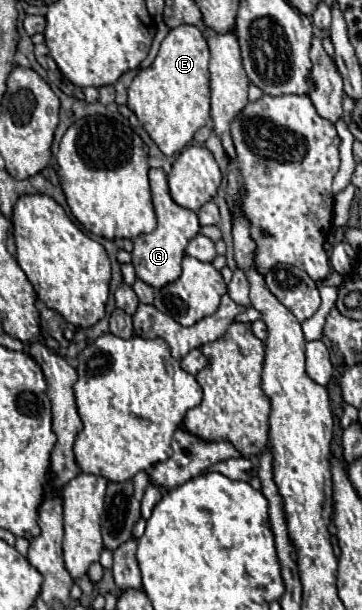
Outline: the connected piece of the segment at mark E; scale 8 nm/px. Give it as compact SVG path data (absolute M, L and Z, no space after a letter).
M179 25L163 39L151 67L141 69L129 85L127 107L137 115L149 137L169 157L179 153L203 125L211 125L209 115L209 47L195 25Z

